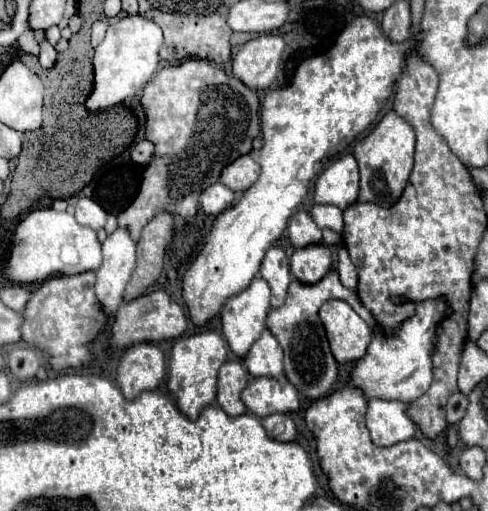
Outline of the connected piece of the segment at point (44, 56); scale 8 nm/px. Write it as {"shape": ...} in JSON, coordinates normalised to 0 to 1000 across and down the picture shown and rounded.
{"shape":[[[72,65],[72,72],[76,72],[76,76],[80,76],[80,84],[84,84],[82,106],[78,108],[84,129],[90,133],[109,131],[117,100],[96,84],[96,76],[92,76],[92,68],[88,68],[88,65]]]}

